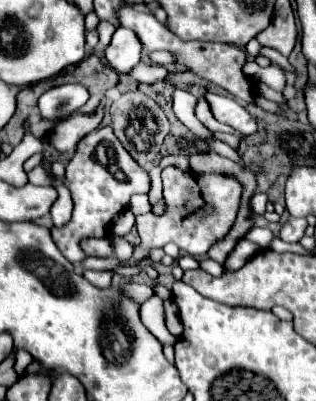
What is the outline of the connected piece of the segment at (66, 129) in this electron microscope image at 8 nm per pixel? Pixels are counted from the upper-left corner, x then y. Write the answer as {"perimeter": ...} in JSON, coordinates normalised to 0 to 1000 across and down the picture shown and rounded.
{"perimeter":[[[326,252],[307,279],[269,287],[237,284],[228,292],[184,307],[184,317],[165,322],[158,332],[158,357],[184,372],[184,377],[209,377],[209,382],[234,382],[247,352],[291,332],[304,322],[329,289],[332,254]]]}

